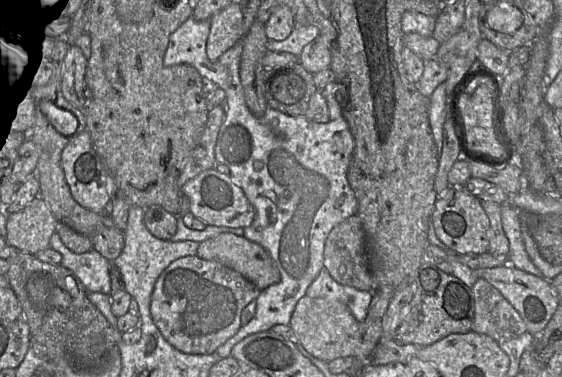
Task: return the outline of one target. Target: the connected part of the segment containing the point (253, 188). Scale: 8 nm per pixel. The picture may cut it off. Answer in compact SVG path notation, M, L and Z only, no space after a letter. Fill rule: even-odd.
M191 16L171 34L165 52L165 66L189 64L195 67L203 78L208 78L225 91L225 117L218 132L215 159L229 168L229 177L240 187L255 209L255 218L244 228L243 236L260 244L270 255L280 273L280 281L261 290L256 299L254 317L242 325L237 333L223 343L216 351L219 358L231 356L233 347L243 338L263 331L269 331L276 324L290 324L296 303L306 295L309 285L324 268L323 253L325 242L332 229L347 218L357 215L358 201L351 189L347 172L355 148L355 140L344 118L327 123L316 123L305 116L288 116L267 106L265 113L257 117L247 107L240 79L242 43L235 44L216 62L208 59L207 40L211 21L197 20Z

